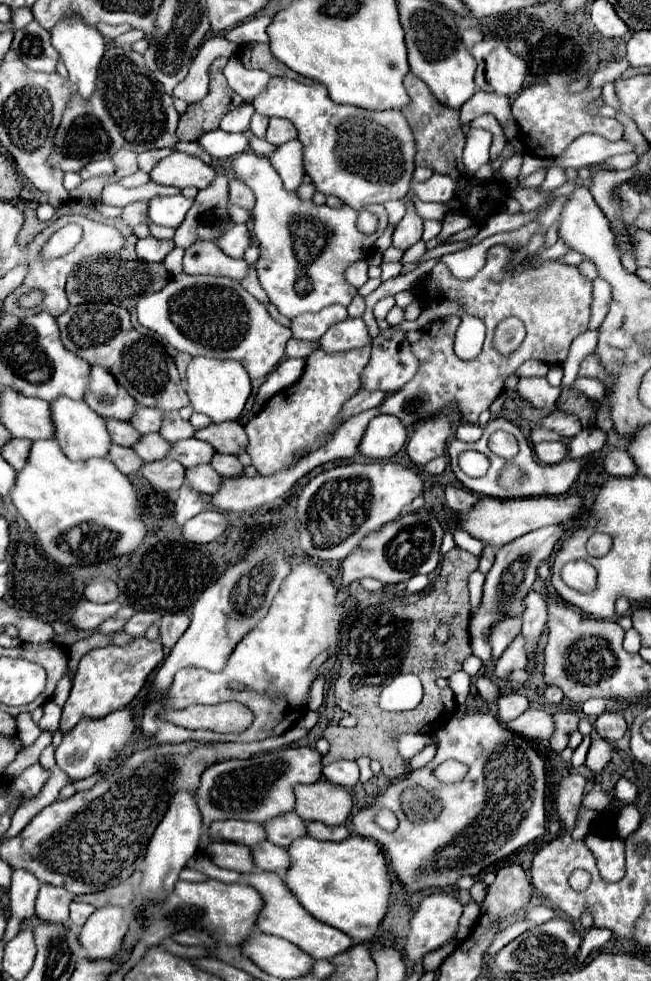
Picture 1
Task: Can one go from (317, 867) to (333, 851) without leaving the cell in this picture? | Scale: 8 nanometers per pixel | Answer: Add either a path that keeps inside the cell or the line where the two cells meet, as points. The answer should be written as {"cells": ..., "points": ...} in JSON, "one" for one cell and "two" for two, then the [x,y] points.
{"cells":"one","points":[[326,861]]}

